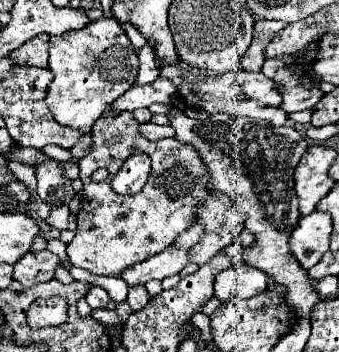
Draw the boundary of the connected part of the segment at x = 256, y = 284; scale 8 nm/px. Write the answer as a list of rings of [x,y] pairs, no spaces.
[[[234,265],[222,271],[214,283],[214,295],[220,301],[228,299],[250,299],[258,293],[264,293],[268,287],[268,273],[254,269],[250,265]]]

